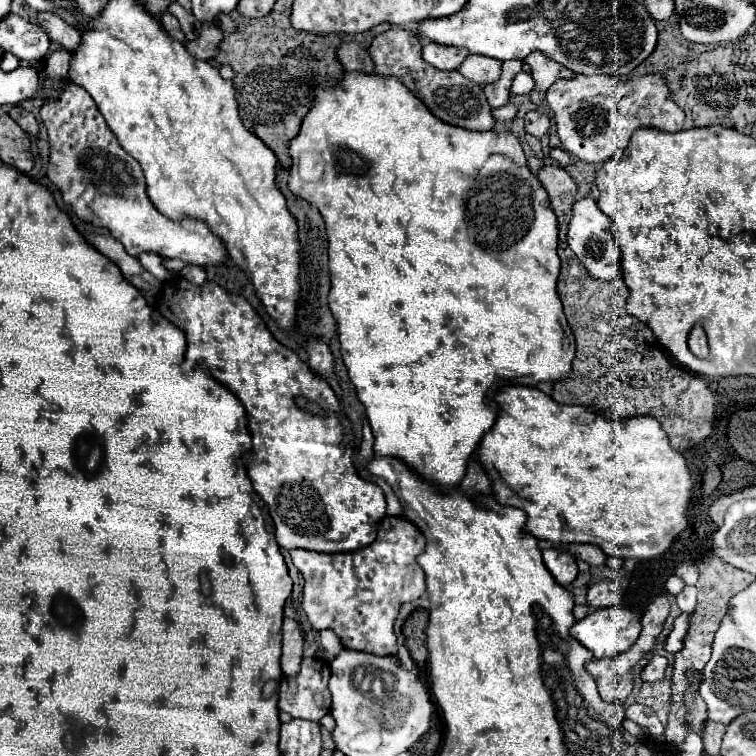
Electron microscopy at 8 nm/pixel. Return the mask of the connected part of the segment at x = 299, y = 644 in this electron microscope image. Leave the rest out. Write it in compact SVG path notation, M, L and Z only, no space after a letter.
M284 619L282 627L284 647L282 647L282 671L286 677L296 675L300 671L302 663L302 651L304 651L304 633L300 629L300 623L296 619Z

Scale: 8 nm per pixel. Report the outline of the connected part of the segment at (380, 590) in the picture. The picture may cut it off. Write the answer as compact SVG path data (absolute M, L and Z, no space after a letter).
M390 517L388 527L380 523L380 533L374 543L364 549L348 551L348 553L316 553L306 549L292 549L290 557L296 569L304 575L304 593L302 593L302 607L308 615L308 621L314 629L332 629L346 649L366 651L374 655L394 655L396 653L396 635L392 631L394 619L402 603L418 599L426 585L424 585L424 571L416 563L416 555L424 551L424 535L422 531L404 517Z

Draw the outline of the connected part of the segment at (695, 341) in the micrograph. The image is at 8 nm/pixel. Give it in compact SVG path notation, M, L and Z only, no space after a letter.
M696 325L690 331L690 335L688 335L688 347L690 347L690 351L696 357L700 357L700 359L708 357L708 341L706 341L706 333L704 333L704 329L700 325Z

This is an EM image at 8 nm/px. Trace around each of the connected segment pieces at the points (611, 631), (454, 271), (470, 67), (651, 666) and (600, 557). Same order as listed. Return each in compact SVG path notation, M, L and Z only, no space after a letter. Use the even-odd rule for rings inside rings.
M621 604L614 607L604 607L604 609L594 609L594 613L586 615L584 619L576 621L570 627L570 633L586 645L586 649L590 649L596 657L616 657L624 651L628 651L636 639L640 637L642 631L641 616Z
M346 73L344 79L340 81L340 85L334 85L334 87L328 87L328 85L322 85L314 91L314 97L316 97L316 103L314 107L310 109L310 113L304 117L302 121L302 127L300 127L300 133L298 137L292 139L290 143L290 155L294 159L292 163L292 169L290 169L290 181L288 181L288 187L294 195L298 197L304 197L306 201L314 203L318 207L318 211L322 213L324 221L326 221L326 233L328 233L328 255L330 255L330 281L332 281L332 289L330 289L330 295L328 295L328 305L338 321L338 339L340 339L340 355L342 355L342 361L348 369L348 377L350 381L354 383L356 387L356 393L358 393L358 399L362 401L362 405L366 407L366 415L368 415L368 421L370 421L370 427L372 427L372 433L374 433L374 453L376 455L392 455L392 457L398 457L402 459L408 467L412 467L416 473L420 473L424 479L432 481L432 483L438 483L442 485L444 489L450 489L452 485L458 485L464 477L464 469L466 469L466 463L470 459L470 455L476 451L480 439L484 437L484 433L496 423L496 403L494 403L494 397L496 393L508 385L508 383L518 383L520 379L524 381L524 385L538 385L542 381L560 381L564 377L568 377L568 373L572 373L572 359L574 359L574 339L566 335L564 327L566 327L566 321L562 317L562 301L556 293L556 283L558 283L558 277L560 277L560 259L558 259L558 221L556 221L556 215L552 213L552 207L550 207L550 201L548 201L548 193L544 191L542 183L538 181L538 177L528 169L526 165L526 157L522 153L522 147L520 147L520 141L518 137L514 137L512 133L494 133L494 131L484 131L484 133L476 133L476 131L466 131L466 129L460 129L460 127L454 127L454 125L448 125L444 121L440 121L438 117L434 117L428 107L416 97L412 95L398 79L384 79L380 75L364 75L364 73ZM304 151L314 151L314 153L320 153L322 161L324 161L324 173L318 181L302 181L300 179L300 173L298 173L298 157L300 153ZM480 185L480 219L472 219L468 217L468 199L470 199L470 193Z
M468 55L464 59L464 63L458 69L466 79L474 81L476 85L486 85L492 83L500 77L502 73L502 63L490 57L482 57L482 55Z
M654 655L652 661L644 667L644 671L642 671L642 679L644 679L644 681L650 681L650 683L660 681L660 679L664 679L666 667L668 667L668 659L662 657L662 655Z
M580 543L580 545L568 545L568 551L574 557L586 561L588 565L604 565L604 561L606 561L604 551L600 547L596 547L596 545L584 545L584 543Z

